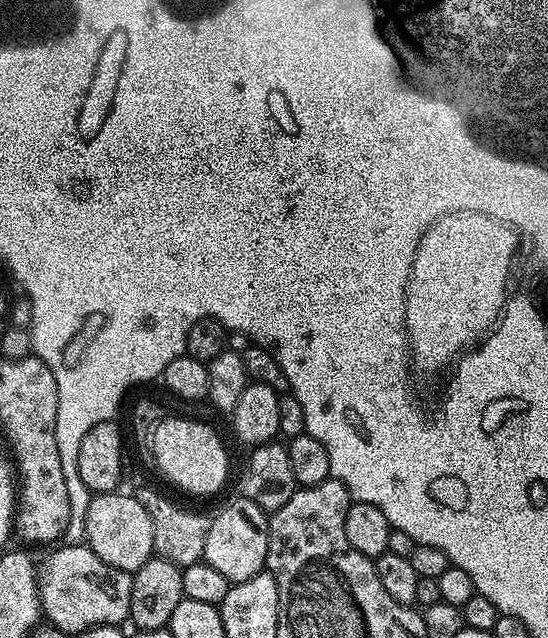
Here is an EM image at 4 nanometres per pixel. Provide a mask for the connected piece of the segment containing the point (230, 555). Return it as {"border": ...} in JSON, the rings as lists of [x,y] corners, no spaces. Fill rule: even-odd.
{"border":[[[235,497],[235,502],[230,502],[218,515],[210,518],[208,528],[208,540],[204,540],[203,559],[216,572],[221,572],[230,583],[243,582],[252,576],[263,573],[268,556],[268,532],[270,531],[270,520],[267,511],[261,510],[255,502],[247,498]]]}

